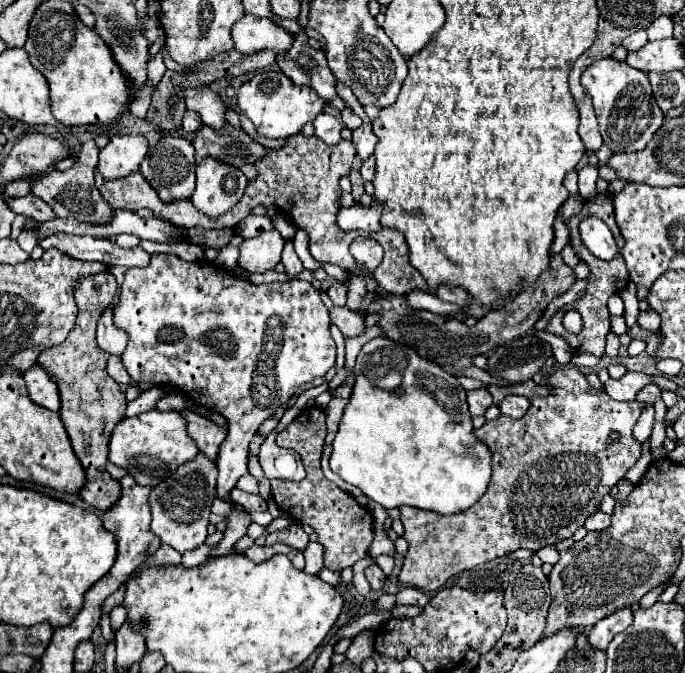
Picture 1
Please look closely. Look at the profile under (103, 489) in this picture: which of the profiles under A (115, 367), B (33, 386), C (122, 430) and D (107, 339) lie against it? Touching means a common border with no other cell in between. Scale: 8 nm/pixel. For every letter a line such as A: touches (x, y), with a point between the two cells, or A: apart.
A: touches (108, 373)
B: touches (55, 383)
C: touches (110, 437)
D: touches (95, 332)

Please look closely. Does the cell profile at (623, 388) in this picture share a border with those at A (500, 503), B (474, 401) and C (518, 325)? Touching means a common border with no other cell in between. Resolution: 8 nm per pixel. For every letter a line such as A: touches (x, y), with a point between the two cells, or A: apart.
A: touches (617, 400)
B: apart
C: apart

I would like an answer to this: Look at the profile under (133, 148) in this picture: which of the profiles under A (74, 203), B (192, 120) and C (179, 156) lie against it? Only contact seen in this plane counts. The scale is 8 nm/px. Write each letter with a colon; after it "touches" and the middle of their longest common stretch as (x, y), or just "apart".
A: touches (97, 157)
B: apart
C: touches (142, 159)

